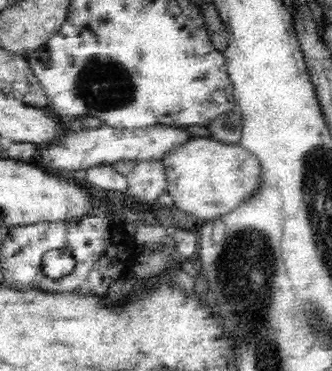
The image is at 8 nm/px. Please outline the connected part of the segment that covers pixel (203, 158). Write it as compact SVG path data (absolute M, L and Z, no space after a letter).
M210 137L188 138L172 148L161 162L167 177L167 193L174 200L174 206L202 222L226 215L242 205L254 195L261 182L257 157L239 143L226 144Z

